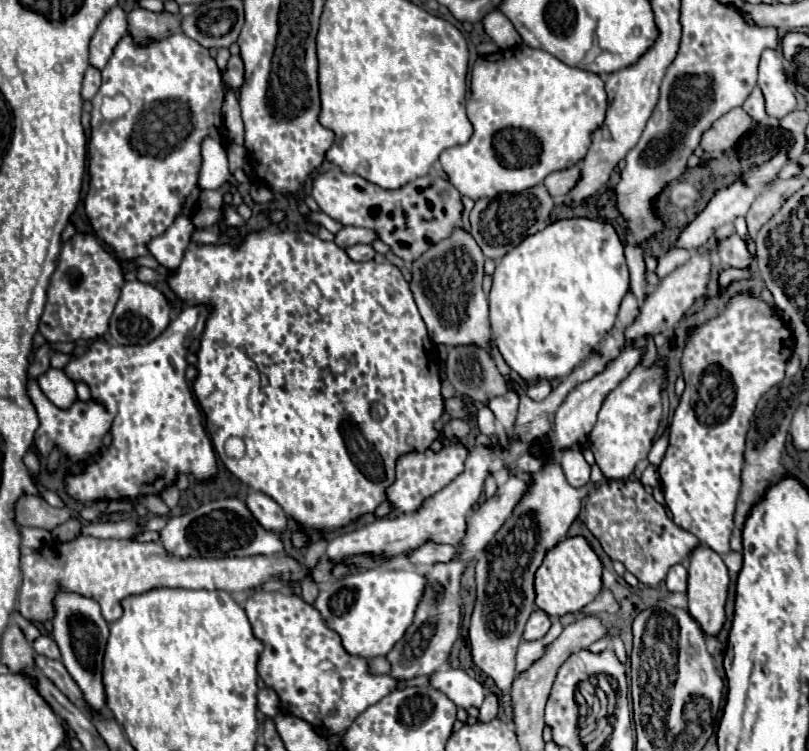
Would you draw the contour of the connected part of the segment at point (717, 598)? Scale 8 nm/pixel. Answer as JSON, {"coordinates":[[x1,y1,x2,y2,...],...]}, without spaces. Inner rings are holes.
{"coordinates":[[705,545,697,547,691,555,691,565,689,565,687,599,689,599,689,615,699,623,703,635,715,637,725,623,727,585,729,585,729,575,727,575,727,567,725,567,723,559]]}

